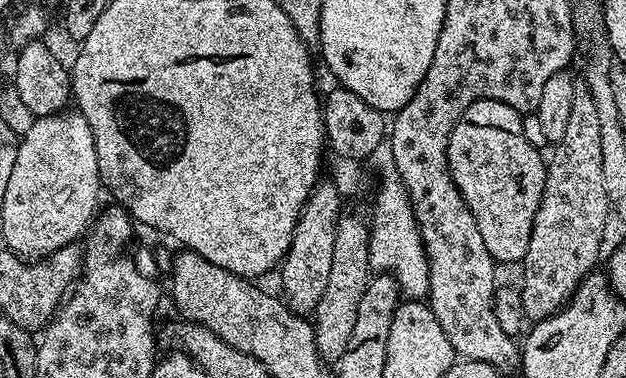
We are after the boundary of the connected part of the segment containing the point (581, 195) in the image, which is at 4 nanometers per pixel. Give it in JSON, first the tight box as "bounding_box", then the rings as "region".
{"bounding_box":[519,79,610,323],"region":[[[583,79],[574,80],[574,100],[570,110],[570,123],[566,123],[566,135],[555,142],[552,158],[546,161],[546,183],[538,211],[534,215],[534,227],[530,231],[530,247],[522,262],[524,282],[519,282],[519,289],[524,308],[524,316],[535,323],[554,315],[564,308],[582,279],[597,268],[596,260],[600,257],[600,244],[604,241],[604,232],[610,221],[610,206],[606,195],[606,183],[602,179],[602,135],[598,135],[598,107],[594,107],[594,95],[588,90]]]}

